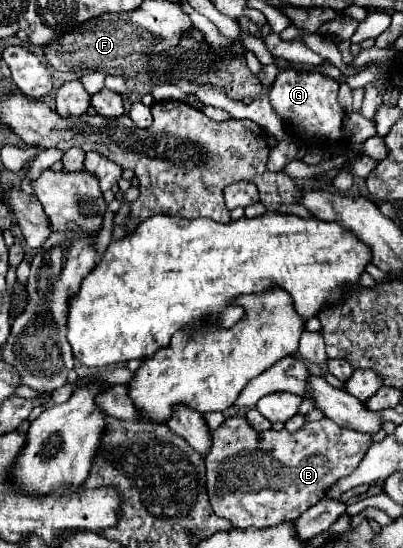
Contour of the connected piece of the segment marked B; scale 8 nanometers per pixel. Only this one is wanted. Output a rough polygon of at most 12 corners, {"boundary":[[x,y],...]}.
{"boundary":[[329,419],[211,431],[213,511],[235,529],[297,519],[355,471],[371,433]]}

